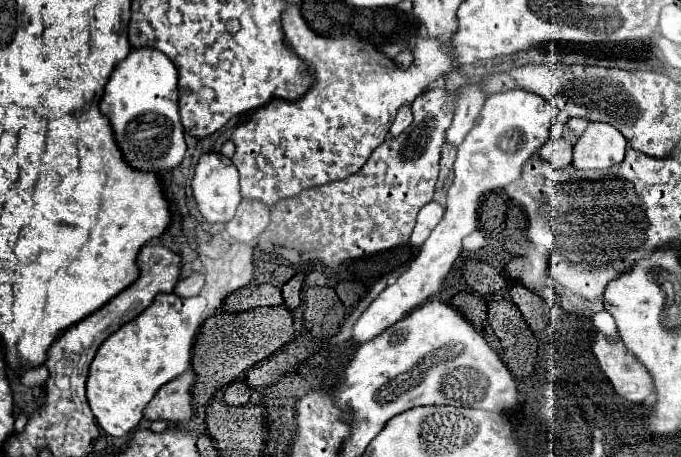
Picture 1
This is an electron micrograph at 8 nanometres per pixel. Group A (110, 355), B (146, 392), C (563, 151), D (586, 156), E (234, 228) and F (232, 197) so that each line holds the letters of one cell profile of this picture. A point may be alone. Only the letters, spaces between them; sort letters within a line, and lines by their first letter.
A B
C
D
E
F

